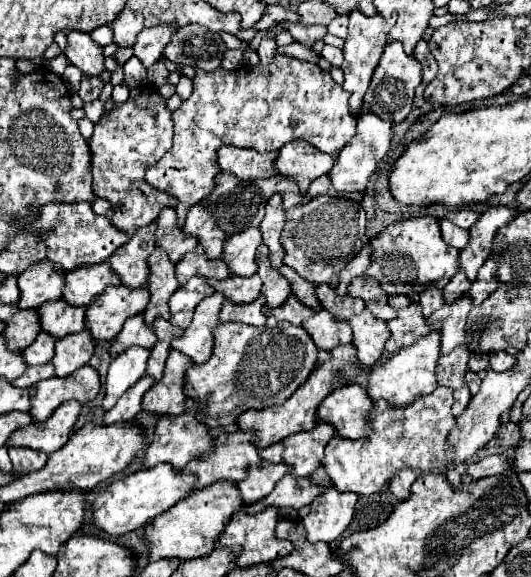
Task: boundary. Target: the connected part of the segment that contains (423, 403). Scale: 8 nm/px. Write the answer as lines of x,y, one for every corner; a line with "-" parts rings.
439,386
433,394
415,400
409,406
391,406
385,400
375,404
371,412
371,434
359,440
333,436
327,444
323,466
337,490
357,492
359,496
371,496
379,492
391,478
403,468
417,472
445,472
453,460
453,446
449,444
449,432
457,420
451,414
453,388

